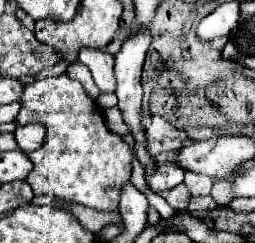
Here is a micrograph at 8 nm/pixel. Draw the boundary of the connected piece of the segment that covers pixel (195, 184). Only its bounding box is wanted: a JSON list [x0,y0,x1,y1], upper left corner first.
[184,172,212,199]

